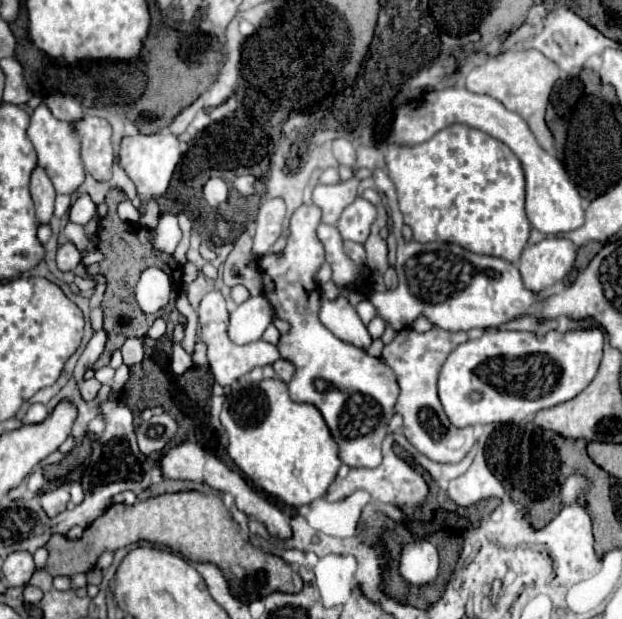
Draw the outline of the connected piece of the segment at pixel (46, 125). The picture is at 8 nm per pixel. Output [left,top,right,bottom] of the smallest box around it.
[28,104,84,194]

